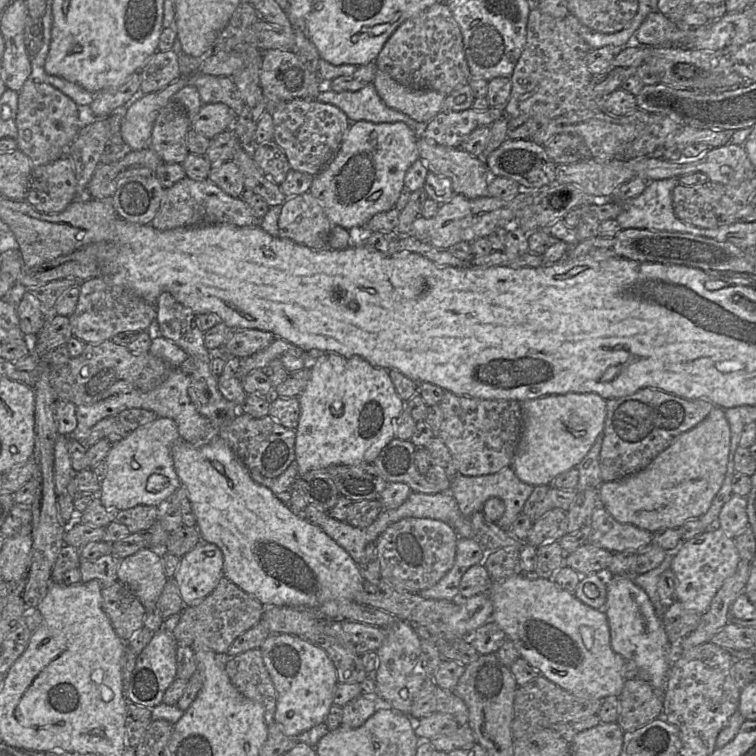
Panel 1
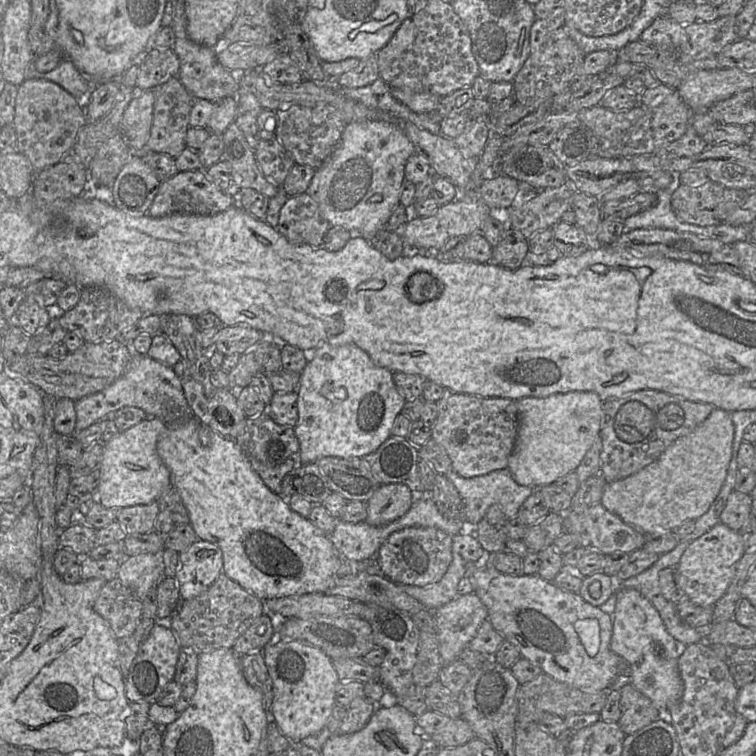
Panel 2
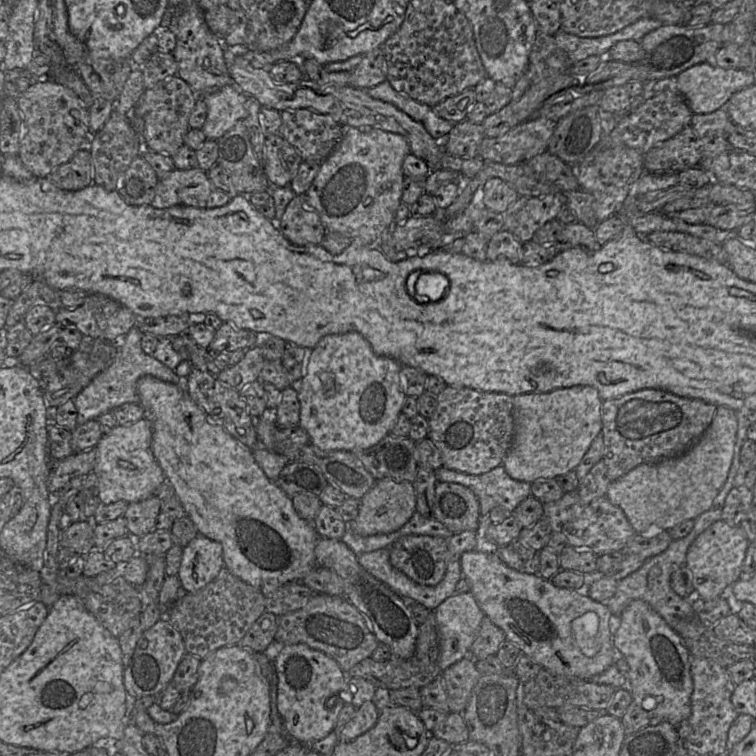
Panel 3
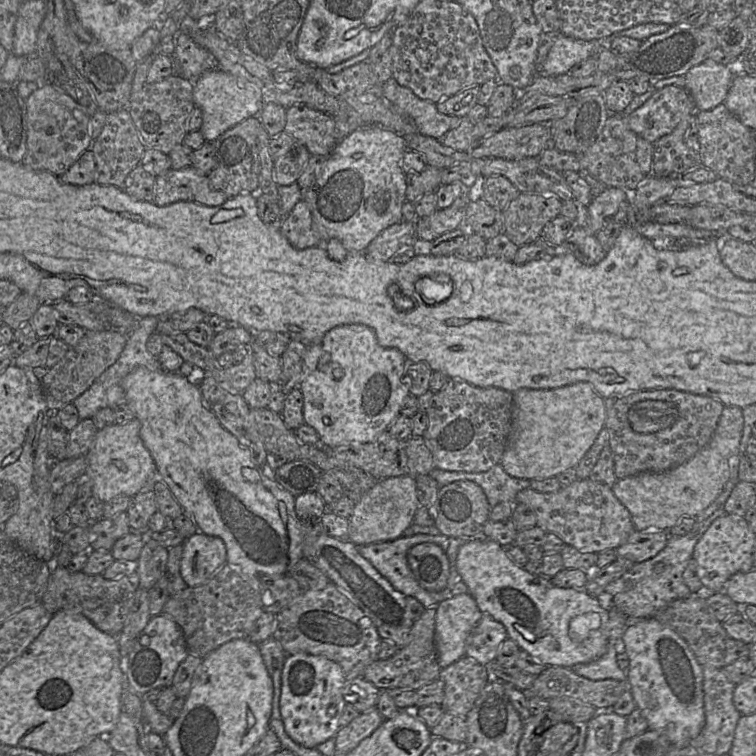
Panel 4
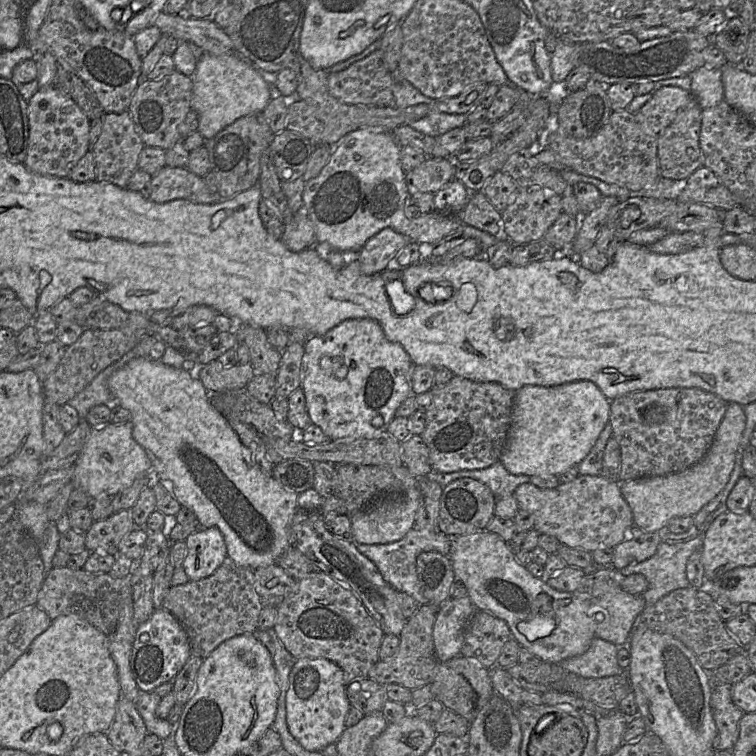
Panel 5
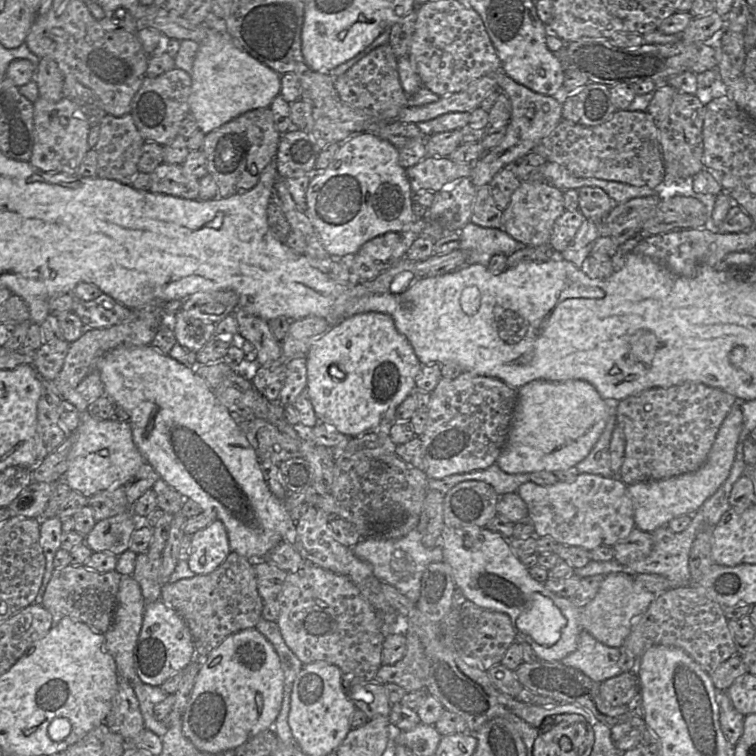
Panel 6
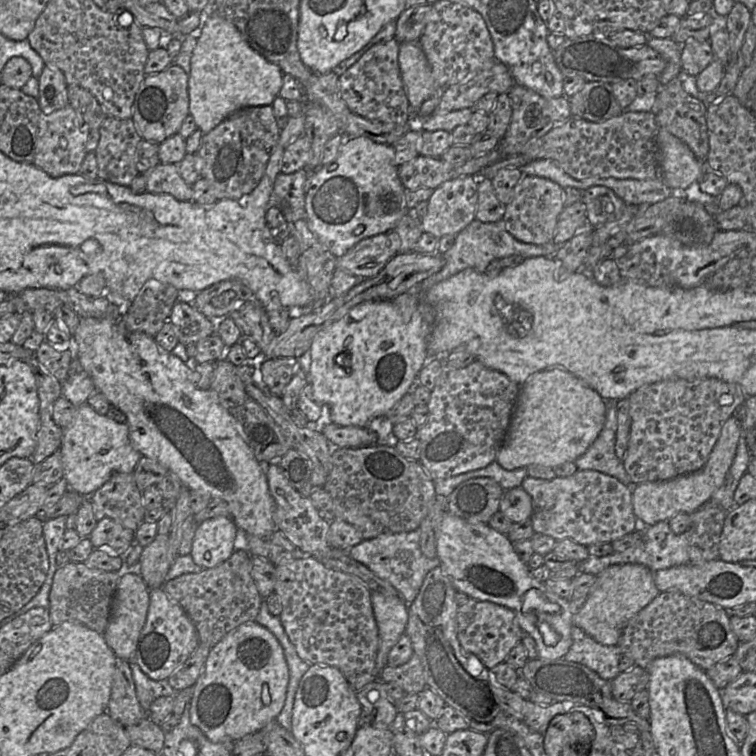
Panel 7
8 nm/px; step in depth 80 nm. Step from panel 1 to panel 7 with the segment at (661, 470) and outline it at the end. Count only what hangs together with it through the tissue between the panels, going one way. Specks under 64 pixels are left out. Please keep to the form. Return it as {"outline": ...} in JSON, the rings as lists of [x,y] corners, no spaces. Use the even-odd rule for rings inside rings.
{"outline":[[[733,415],[723,425],[720,436],[701,469],[667,481],[650,481],[632,485],[633,511],[639,524],[652,526],[660,521],[668,521],[679,513],[692,514],[703,506],[723,484],[736,456],[740,435],[741,421]]]}

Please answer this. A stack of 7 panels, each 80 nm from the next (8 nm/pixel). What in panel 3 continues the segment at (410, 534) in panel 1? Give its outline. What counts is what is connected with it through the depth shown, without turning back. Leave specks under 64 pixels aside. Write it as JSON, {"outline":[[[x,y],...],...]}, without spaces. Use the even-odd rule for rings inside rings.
{"outline":[[[428,535],[400,537],[390,547],[389,560],[416,583],[435,586],[443,579],[447,568],[447,539]]]}

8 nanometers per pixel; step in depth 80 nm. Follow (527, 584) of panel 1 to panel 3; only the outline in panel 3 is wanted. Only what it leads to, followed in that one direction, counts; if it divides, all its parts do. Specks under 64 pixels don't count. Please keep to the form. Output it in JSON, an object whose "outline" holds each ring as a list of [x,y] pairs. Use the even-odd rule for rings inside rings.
{"outline":[[[480,551],[464,552],[460,558],[462,577],[469,584],[470,592],[473,594],[477,604],[484,614],[506,635],[506,640],[514,643],[519,647],[521,653],[528,656],[535,663],[542,666],[543,669],[563,676],[576,677],[582,680],[589,680],[595,675],[601,674],[608,667],[616,663],[616,653],[613,646],[614,620],[615,617],[607,607],[606,603],[597,602],[591,599],[583,589],[573,590],[569,588],[560,588],[555,586],[551,579],[544,579],[539,574],[528,574],[523,571],[517,571],[504,564],[494,553],[484,553]]]}

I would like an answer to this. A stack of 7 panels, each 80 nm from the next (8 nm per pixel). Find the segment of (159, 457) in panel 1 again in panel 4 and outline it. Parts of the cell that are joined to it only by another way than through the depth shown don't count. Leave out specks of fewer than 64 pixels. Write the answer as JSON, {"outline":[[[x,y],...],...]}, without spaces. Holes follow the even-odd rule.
{"outline":[[[134,418],[123,424],[112,424],[98,430],[94,441],[85,455],[87,467],[85,478],[92,483],[93,496],[102,502],[126,495],[134,497],[148,488],[157,478],[155,462],[140,437],[141,423]]]}

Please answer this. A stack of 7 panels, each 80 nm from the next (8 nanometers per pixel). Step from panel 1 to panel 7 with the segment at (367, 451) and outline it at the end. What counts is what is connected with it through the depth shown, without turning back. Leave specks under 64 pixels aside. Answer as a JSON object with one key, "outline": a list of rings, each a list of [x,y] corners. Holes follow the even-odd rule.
{"outline":[[[368,300],[355,305],[312,339],[307,381],[312,387],[315,402],[319,406],[328,406],[331,423],[341,427],[367,428],[373,419],[384,417],[404,394],[411,392],[419,371],[428,361],[427,339],[428,325],[418,305],[396,305],[390,300]],[[341,353],[350,356],[347,369],[336,363]]]}

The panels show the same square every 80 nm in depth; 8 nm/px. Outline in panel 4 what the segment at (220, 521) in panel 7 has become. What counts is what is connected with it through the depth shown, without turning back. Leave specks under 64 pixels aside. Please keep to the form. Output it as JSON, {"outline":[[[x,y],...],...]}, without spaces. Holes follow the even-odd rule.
{"outline":[[[197,531],[183,543],[179,574],[188,587],[206,583],[227,563],[224,541]]]}

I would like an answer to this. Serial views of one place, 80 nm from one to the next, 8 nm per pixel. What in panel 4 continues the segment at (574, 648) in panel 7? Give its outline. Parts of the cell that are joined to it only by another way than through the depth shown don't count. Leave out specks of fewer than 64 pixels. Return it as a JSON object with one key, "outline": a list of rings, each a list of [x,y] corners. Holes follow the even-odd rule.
{"outline":[[[609,642],[607,651],[599,659],[589,663],[576,664],[570,669],[575,674],[590,680],[627,681],[626,673],[619,668],[616,656],[614,642]]]}

